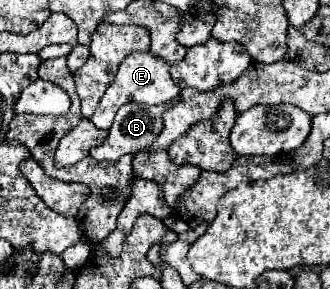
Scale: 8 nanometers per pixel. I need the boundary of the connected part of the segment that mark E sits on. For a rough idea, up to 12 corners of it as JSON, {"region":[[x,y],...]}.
{"region":[[151,53],[127,55],[91,121],[109,129],[121,105],[159,105],[181,91]]}

